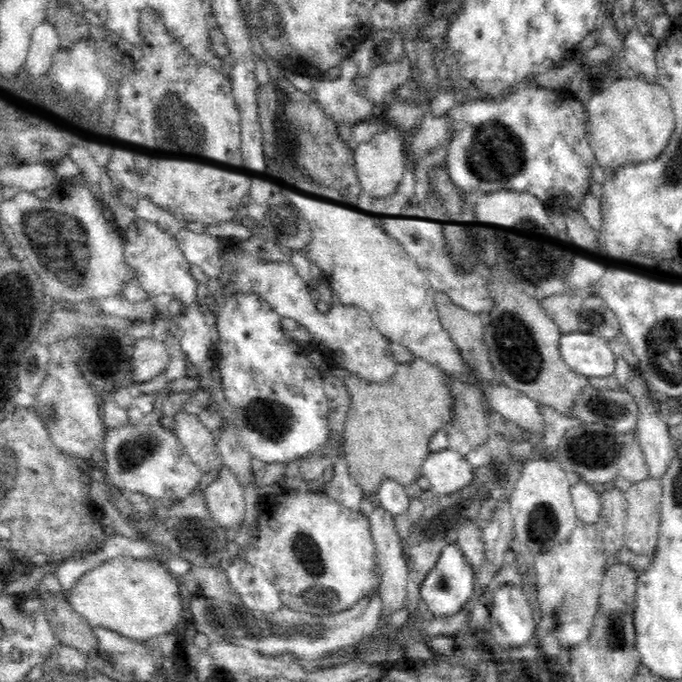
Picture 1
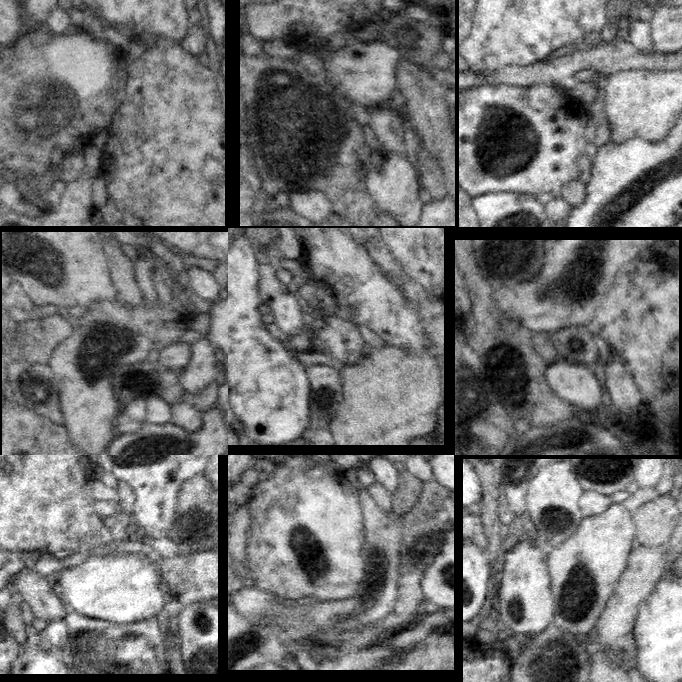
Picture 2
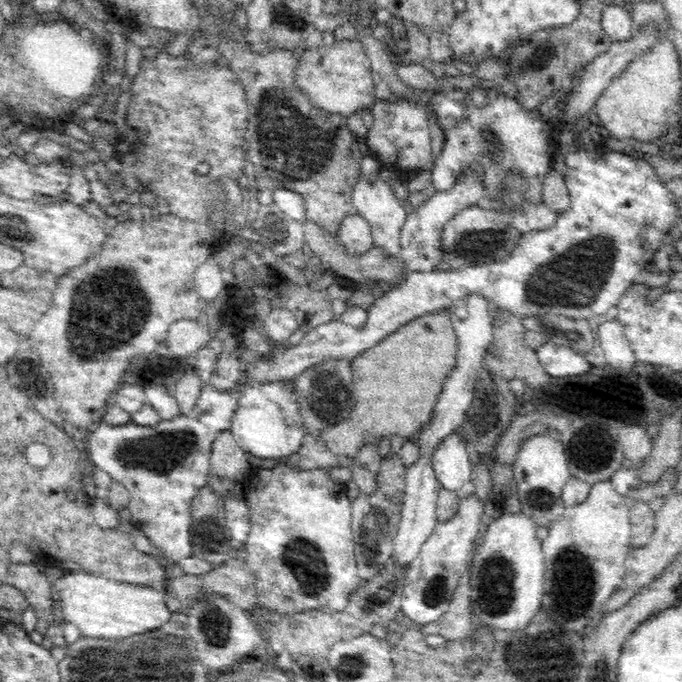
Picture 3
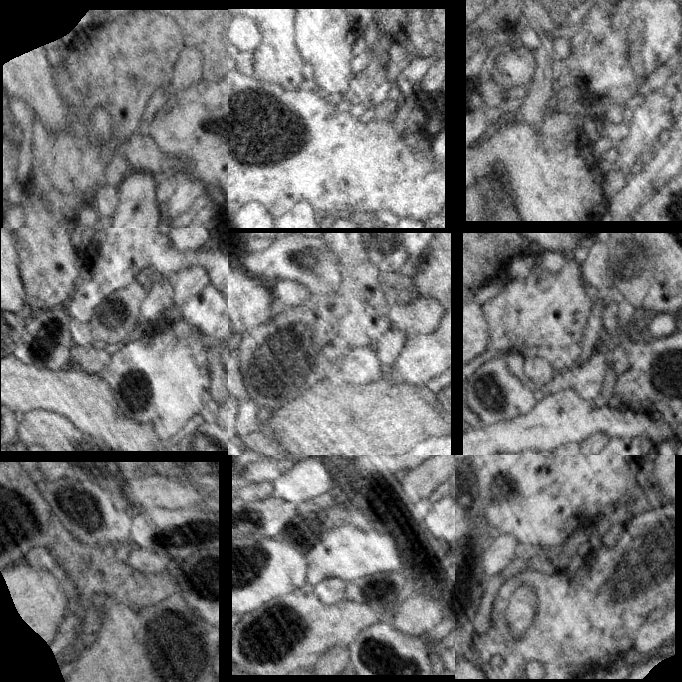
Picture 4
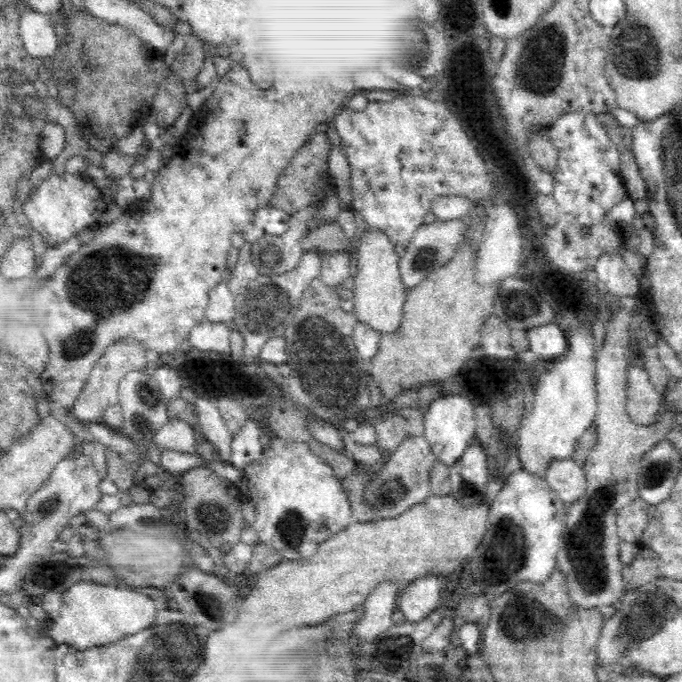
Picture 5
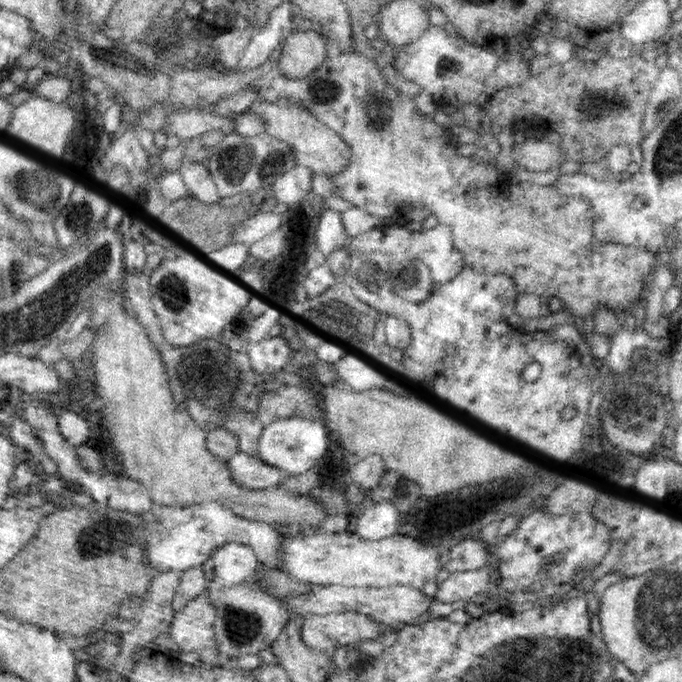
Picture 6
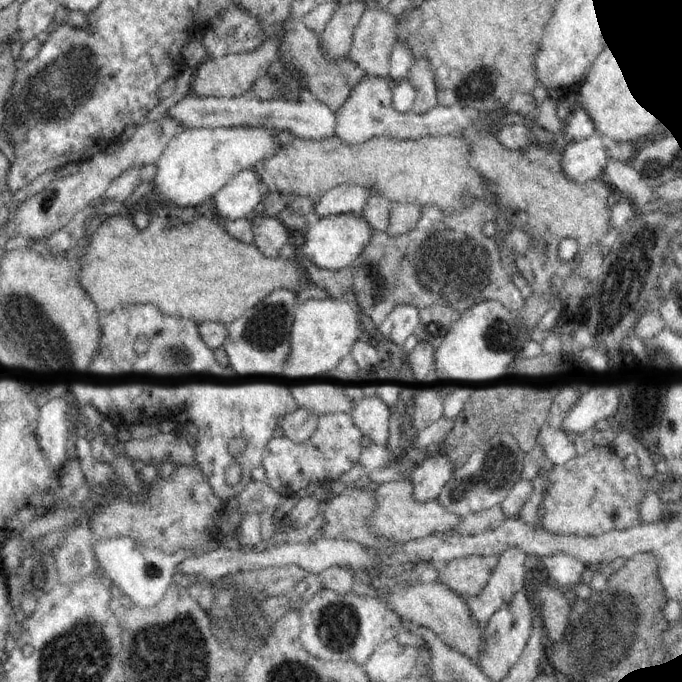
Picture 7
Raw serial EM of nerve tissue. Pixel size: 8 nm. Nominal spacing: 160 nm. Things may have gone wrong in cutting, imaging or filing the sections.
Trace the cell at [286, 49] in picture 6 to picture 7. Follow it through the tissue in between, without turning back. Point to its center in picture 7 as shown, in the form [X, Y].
[468, 571]

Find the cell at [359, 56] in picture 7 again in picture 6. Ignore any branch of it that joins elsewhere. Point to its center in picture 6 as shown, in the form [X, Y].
[193, 628]

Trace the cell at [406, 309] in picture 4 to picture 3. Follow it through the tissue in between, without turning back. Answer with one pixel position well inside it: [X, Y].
[354, 235]

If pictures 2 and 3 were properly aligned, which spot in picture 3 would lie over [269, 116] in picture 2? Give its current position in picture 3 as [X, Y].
[279, 116]

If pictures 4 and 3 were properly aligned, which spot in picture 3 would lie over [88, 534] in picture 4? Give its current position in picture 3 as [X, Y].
[394, 665]

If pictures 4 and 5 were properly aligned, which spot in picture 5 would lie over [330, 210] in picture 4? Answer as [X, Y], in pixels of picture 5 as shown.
[222, 271]

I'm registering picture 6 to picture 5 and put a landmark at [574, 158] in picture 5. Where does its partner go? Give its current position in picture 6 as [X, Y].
[552, 542]

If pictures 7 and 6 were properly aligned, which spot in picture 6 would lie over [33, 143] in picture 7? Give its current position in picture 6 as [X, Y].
[558, 638]

